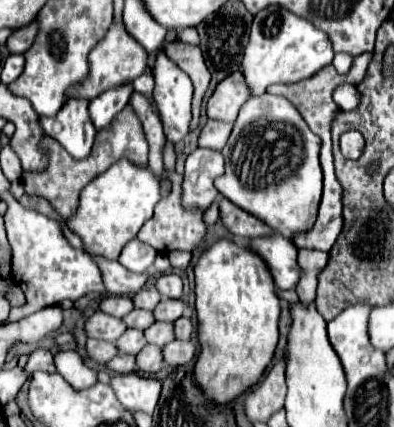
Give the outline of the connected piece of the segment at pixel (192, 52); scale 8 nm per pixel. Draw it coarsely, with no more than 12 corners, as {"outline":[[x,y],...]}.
{"outline":[[164,45],[166,55],[192,79],[192,129],[210,83],[198,45]]}

